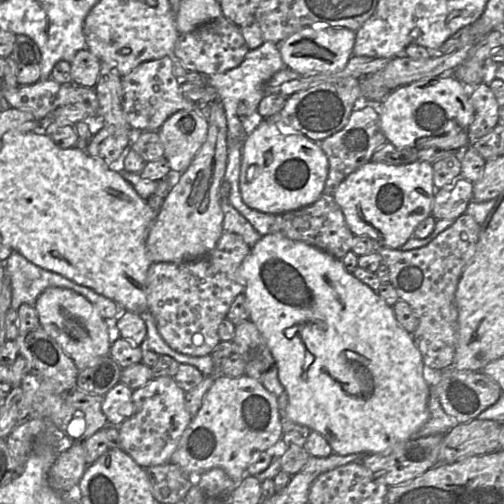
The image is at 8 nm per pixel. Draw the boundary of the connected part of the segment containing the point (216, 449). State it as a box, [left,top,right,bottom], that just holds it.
[169,375,283,482]

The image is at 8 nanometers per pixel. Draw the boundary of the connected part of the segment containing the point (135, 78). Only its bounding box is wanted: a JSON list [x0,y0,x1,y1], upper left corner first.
[122,58,199,132]

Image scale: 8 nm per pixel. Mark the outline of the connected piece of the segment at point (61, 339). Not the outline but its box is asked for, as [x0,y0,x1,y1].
[34,287,112,371]

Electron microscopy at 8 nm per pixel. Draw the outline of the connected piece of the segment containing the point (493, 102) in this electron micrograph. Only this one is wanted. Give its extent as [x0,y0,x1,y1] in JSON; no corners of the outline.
[468,83,500,145]

